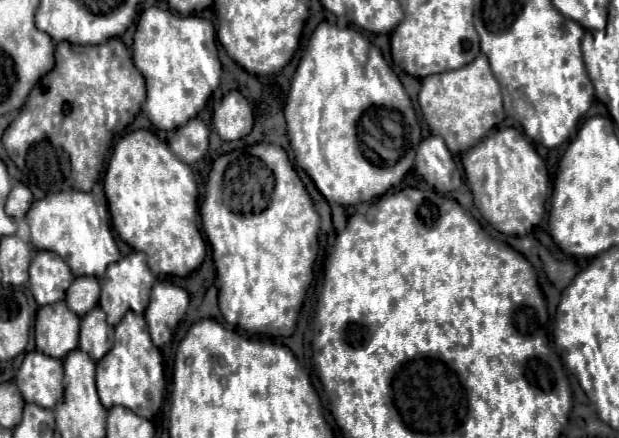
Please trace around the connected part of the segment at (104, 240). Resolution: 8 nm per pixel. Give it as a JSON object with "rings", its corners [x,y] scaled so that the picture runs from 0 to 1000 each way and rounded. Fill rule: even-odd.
{"rings":[[[99,436],[76,445],[66,459],[57,459],[40,495],[50,518],[50,559],[57,568],[82,568],[95,578],[115,605],[121,632],[150,628],[166,632],[173,605],[192,596],[192,568],[186,559],[179,514],[176,514],[176,482],[160,473],[147,441],[134,436]]]}

